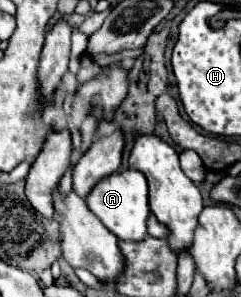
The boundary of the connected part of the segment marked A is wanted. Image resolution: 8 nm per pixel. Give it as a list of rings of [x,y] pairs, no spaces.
[[[125,169],[119,173],[107,175],[89,191],[85,201],[87,201],[87,207],[101,219],[101,223],[119,239],[125,239],[125,241],[145,239],[149,203],[147,203],[147,181],[141,171]]]

